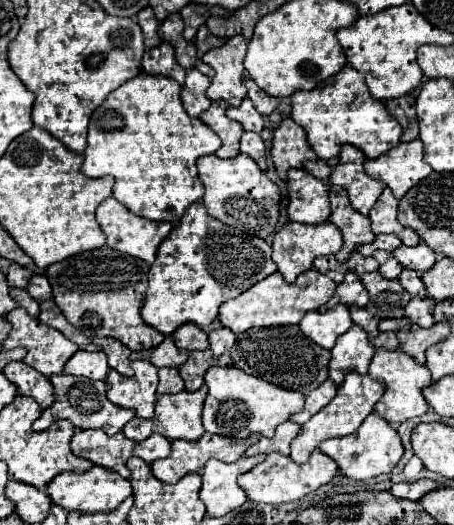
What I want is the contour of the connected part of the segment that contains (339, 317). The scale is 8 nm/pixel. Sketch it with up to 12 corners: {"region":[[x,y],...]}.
{"region":[[348,306],[308,312],[300,330],[318,346],[332,350],[352,326]]}

